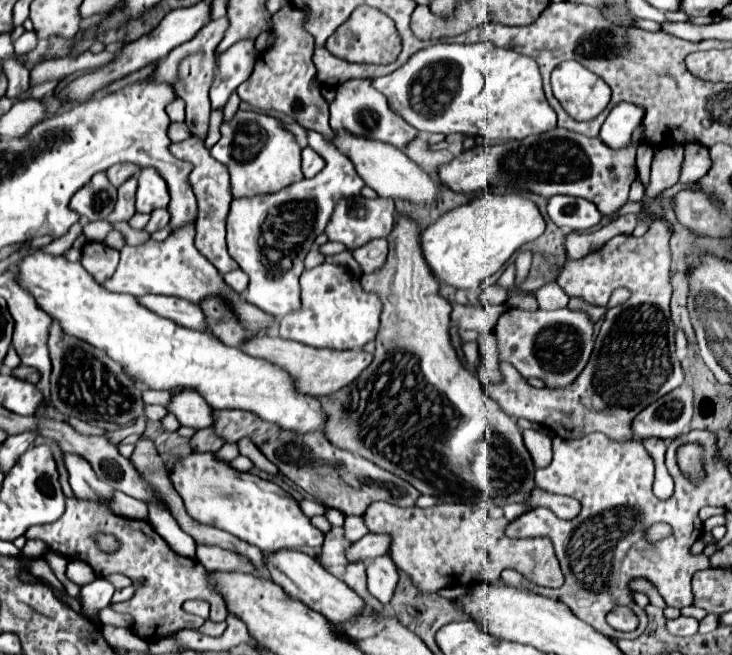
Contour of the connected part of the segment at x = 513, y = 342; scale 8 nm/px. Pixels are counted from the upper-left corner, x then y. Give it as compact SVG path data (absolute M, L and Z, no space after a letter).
M510 308L500 316L492 334L498 344L498 362L512 364L522 378L540 378L548 388L564 388L576 380L576 376L586 366L594 338L592 338L592 322L584 312L572 312L568 308L562 310L520 310Z

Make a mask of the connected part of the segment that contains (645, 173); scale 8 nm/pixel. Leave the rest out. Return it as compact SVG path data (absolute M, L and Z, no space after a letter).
M641 144L636 153L636 165L638 166L638 178L646 185L650 178L650 166L653 160L654 152L652 147L647 144Z

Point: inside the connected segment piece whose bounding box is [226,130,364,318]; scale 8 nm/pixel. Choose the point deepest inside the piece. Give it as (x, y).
(269, 235)

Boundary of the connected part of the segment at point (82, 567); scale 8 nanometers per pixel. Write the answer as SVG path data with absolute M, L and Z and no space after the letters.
M74 560L74 562L68 562L68 568L66 568L66 576L74 582L74 584L86 584L86 582L92 582L96 578L96 574L90 570L90 566L86 562L80 562L80 560Z

